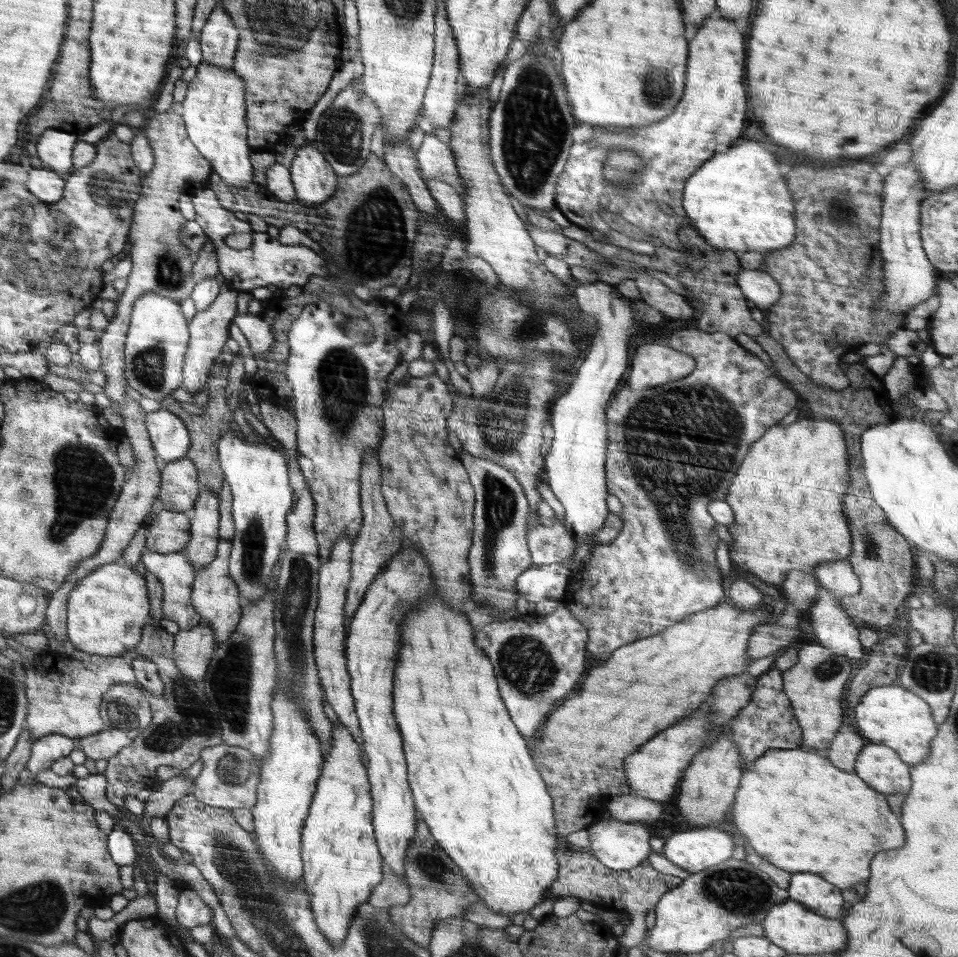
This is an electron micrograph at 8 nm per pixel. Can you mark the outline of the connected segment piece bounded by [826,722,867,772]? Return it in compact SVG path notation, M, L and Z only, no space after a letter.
M850 723L841 724L829 748L827 757L836 768L844 772L854 772L856 759L867 741Z

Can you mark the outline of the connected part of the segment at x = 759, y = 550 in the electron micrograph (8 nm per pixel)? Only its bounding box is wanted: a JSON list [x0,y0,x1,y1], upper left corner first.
[726,419,852,587]

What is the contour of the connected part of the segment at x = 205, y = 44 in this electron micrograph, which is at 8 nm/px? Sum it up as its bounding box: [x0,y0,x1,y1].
[200,3,238,69]

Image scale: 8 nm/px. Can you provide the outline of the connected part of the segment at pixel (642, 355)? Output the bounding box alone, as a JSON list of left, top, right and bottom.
[630,345,695,392]

